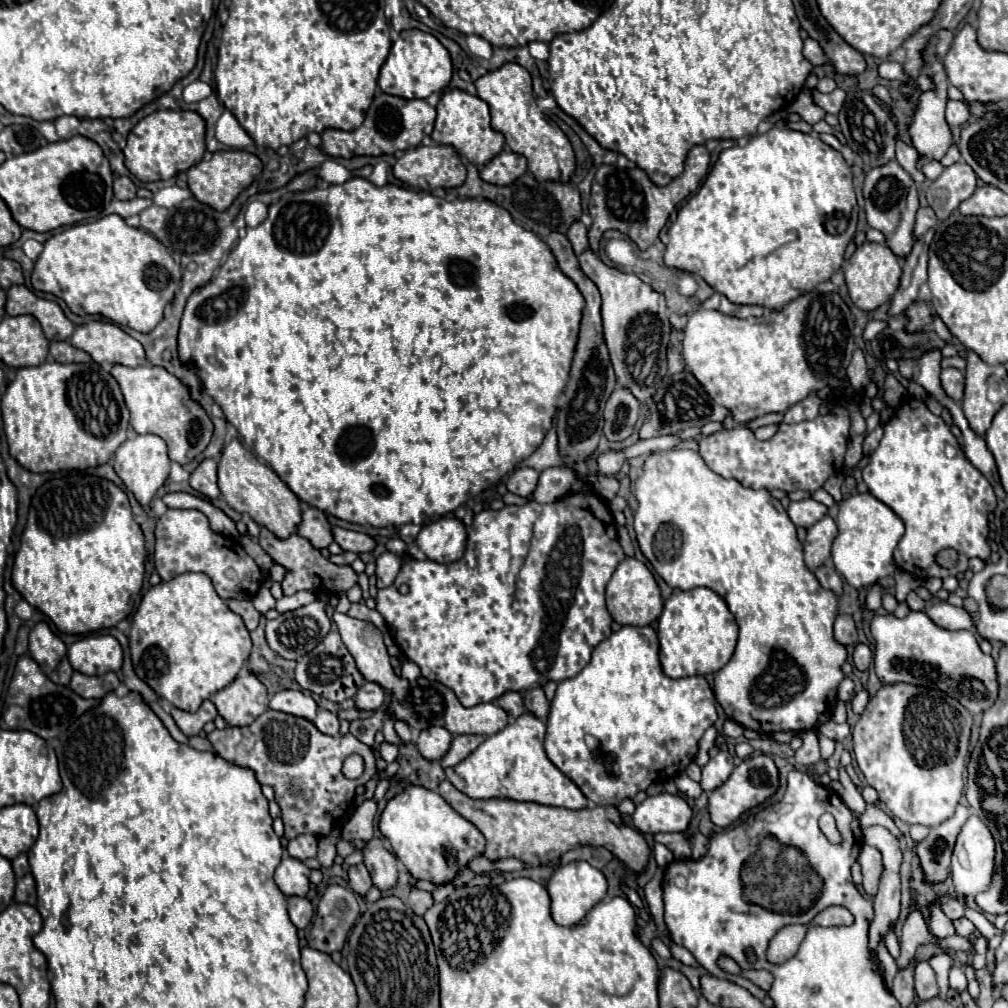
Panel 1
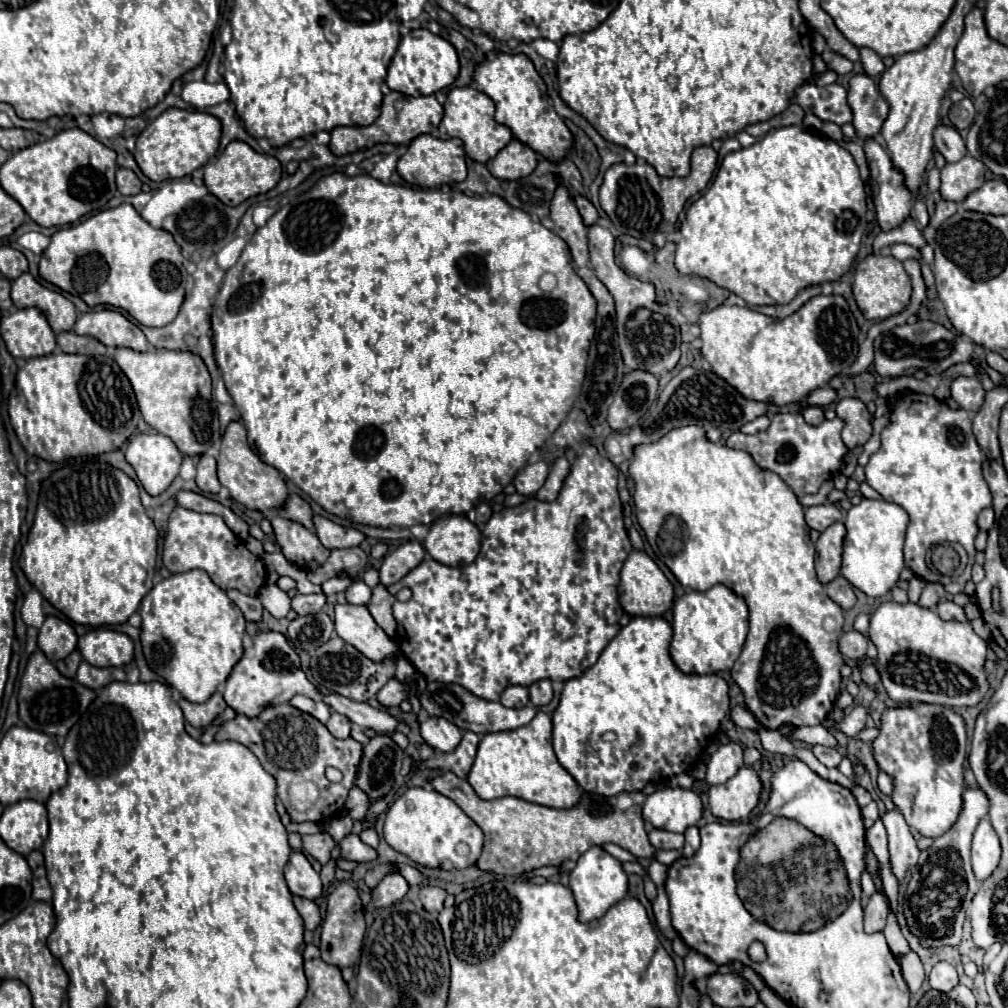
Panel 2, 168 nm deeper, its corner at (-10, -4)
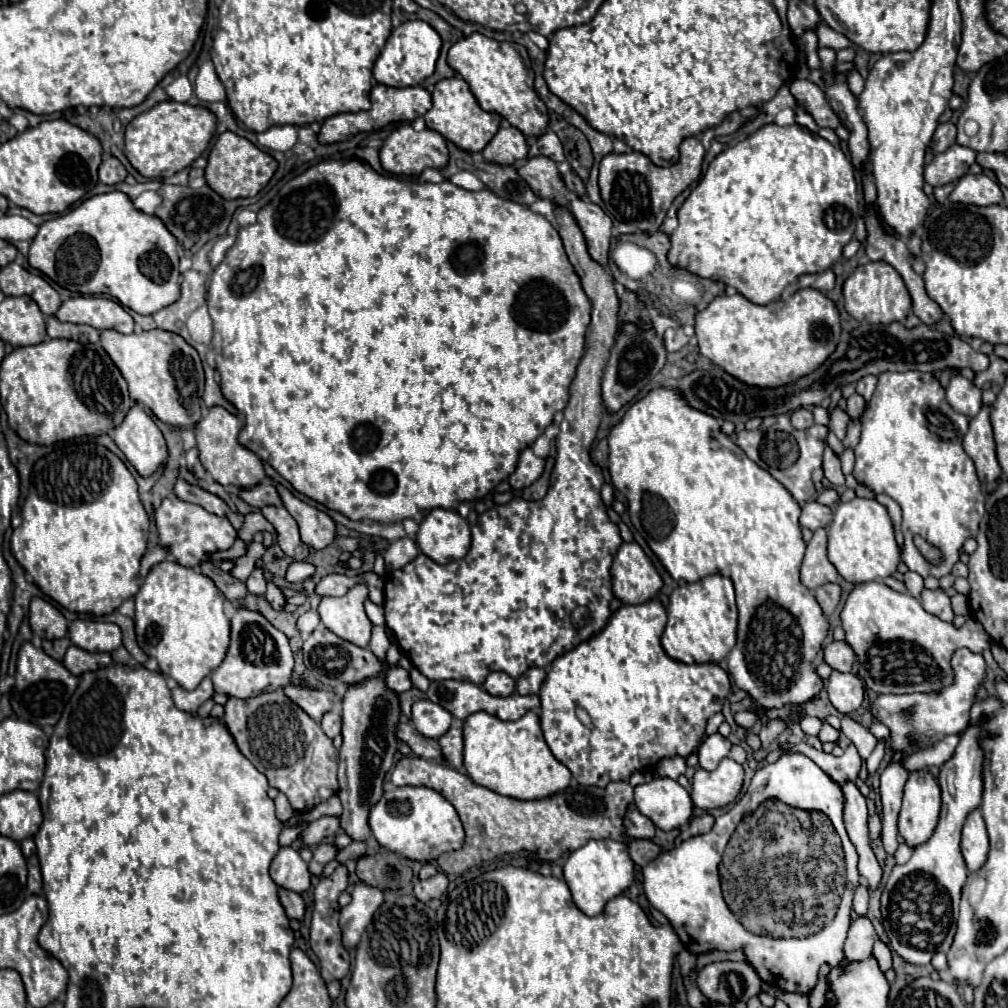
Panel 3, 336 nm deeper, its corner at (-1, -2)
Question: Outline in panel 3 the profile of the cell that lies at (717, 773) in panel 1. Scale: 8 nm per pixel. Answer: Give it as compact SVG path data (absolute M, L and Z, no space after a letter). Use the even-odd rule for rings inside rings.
M720 734L708 736L706 742L698 748L700 768L704 768L704 770L708 770L708 772L716 770L718 762L730 754L730 748L732 748L732 744L730 744L728 738L724 738L724 736L720 736Z

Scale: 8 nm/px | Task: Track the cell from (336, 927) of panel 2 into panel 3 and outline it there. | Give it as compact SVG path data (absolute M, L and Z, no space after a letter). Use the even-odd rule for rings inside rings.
M340 864L336 868L336 872L328 878L322 878L314 890L314 914L312 914L312 926L310 926L310 946L320 960L320 974L326 982L342 980L350 970L350 954L342 942L342 930L338 924L338 920L340 920L338 896L346 890L346 886L348 886L348 872Z

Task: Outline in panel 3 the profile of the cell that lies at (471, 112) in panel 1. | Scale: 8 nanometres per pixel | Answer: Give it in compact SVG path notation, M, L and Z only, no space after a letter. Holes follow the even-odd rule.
M448 78L436 84L432 92L432 108L426 112L424 120L426 128L440 132L446 140L454 142L466 152L482 152L502 124L502 118L498 114L488 114L480 108L476 96L470 92L468 84L462 78Z

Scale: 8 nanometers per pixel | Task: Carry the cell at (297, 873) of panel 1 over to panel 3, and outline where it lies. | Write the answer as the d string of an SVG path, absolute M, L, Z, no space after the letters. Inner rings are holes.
M290 846L280 848L280 852L276 854L276 858L270 864L270 876L280 888L286 888L298 894L310 888L308 866L300 858L300 854Z

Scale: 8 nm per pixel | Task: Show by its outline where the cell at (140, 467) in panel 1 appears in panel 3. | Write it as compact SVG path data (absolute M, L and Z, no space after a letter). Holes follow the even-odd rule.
M134 404L122 426L114 428L114 442L140 476L152 476L168 458L166 440L152 416L140 404Z

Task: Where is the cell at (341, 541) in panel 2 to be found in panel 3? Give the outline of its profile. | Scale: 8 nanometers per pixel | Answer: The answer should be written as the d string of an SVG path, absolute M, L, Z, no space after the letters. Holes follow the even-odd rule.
M278 486L278 492L282 494L284 508L292 514L292 518L300 526L302 542L306 542L308 546L312 546L316 550L324 550L326 546L330 546L334 542L336 524L326 512L302 502L302 500L298 500L292 492L288 492L282 486Z

